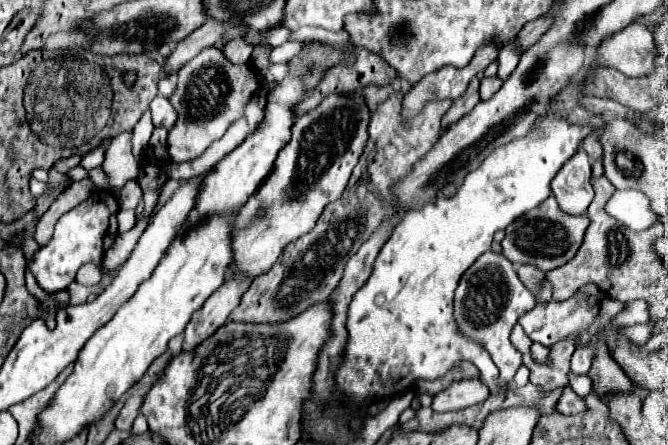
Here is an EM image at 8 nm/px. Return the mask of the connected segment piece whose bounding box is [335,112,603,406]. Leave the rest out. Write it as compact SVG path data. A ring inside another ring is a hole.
M549 112L527 136L511 140L511 144L505 144L503 148L495 148L495 152L491 152L491 156L487 156L487 160L483 160L483 164L471 172L471 176L467 176L467 180L457 188L455 196L439 196L439 200L431 200L423 208L409 210L405 214L401 224L381 248L371 278L349 304L349 342L343 354L343 364L335 370L335 384L349 396L353 406L367 406L375 398L399 396L401 390L409 390L417 378L435 380L461 360L469 360L479 368L479 378L483 384L487 384L491 394L501 394L497 388L499 370L491 362L491 356L479 348L479 344L457 332L453 320L453 292L463 272L491 248L493 234L497 230L505 230L521 214L547 200L551 196L549 184L559 168L581 148L587 136L601 136L601 130L603 128L591 124L571 124L563 118L555 118L555 114Z

